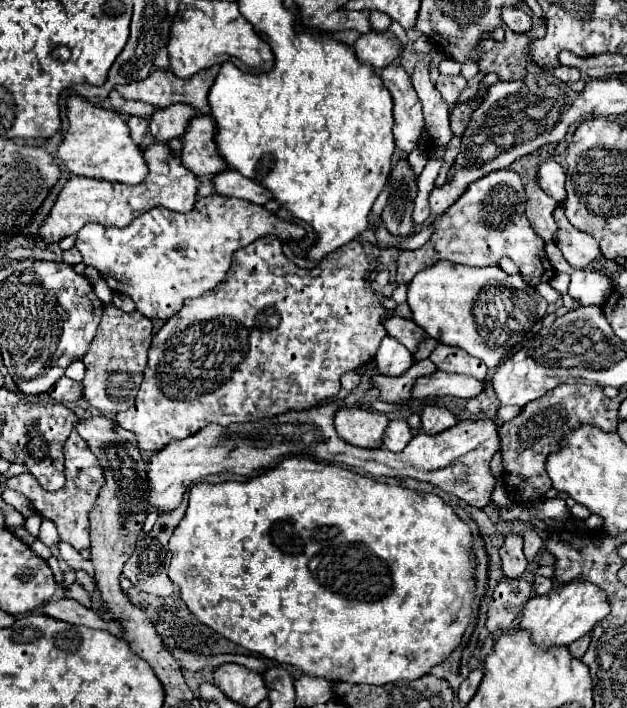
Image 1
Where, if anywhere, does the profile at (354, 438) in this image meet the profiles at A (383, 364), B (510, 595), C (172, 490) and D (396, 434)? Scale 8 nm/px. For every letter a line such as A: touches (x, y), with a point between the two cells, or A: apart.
A: apart
B: apart
C: touches (345, 440)
D: touches (383, 432)

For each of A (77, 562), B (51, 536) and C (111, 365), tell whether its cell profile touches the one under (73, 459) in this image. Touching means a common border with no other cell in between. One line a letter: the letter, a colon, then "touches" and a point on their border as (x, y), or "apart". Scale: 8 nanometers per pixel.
A: touches (69, 544)
B: touches (54, 524)
C: apart

